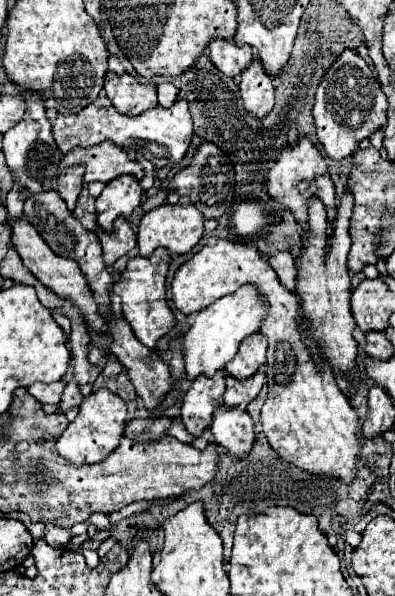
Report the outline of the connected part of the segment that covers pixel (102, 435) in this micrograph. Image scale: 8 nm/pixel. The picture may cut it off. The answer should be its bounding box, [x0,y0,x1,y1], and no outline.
[54,389,126,463]

